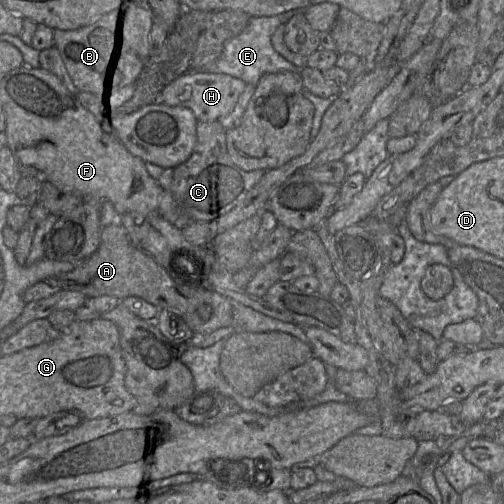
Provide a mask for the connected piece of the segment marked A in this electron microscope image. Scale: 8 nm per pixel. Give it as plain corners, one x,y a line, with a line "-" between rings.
121,223
103,227
98,249
58,280
61,289
81,292
87,298
113,296
122,301
129,296
139,297
182,318
196,338
234,325
232,300
203,287
178,284
152,256
131,243

